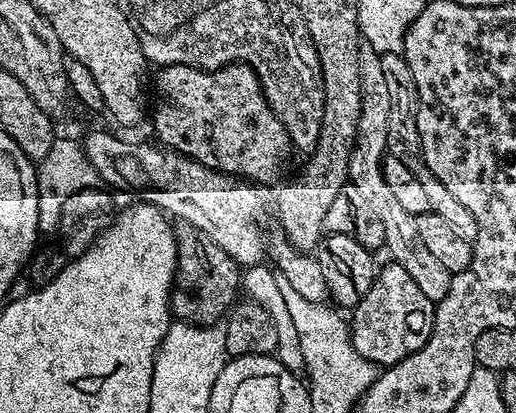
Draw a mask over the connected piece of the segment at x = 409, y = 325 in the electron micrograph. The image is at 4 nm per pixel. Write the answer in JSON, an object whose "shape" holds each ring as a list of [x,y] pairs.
{"shape":[[[394,260],[388,261],[388,266],[384,270],[382,267],[376,273],[369,292],[365,292],[363,299],[353,307],[352,314],[355,315],[350,315],[349,318],[353,348],[357,348],[359,355],[375,363],[376,367],[395,366],[401,360],[405,360],[405,356],[421,349],[429,340],[435,323],[435,308],[436,303],[431,302],[429,296],[421,292],[421,288],[417,288],[417,283],[413,280],[413,276],[409,276],[409,272],[405,272],[405,268],[401,268],[401,264],[397,264]]]}

